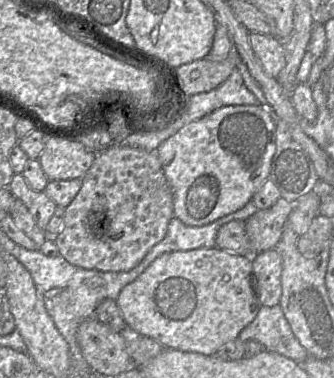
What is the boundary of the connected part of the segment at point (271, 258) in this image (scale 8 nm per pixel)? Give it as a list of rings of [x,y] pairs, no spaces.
[[[277,248],[259,252],[251,257],[252,273],[258,280],[258,300],[261,306],[279,304],[282,283],[282,258]]]

